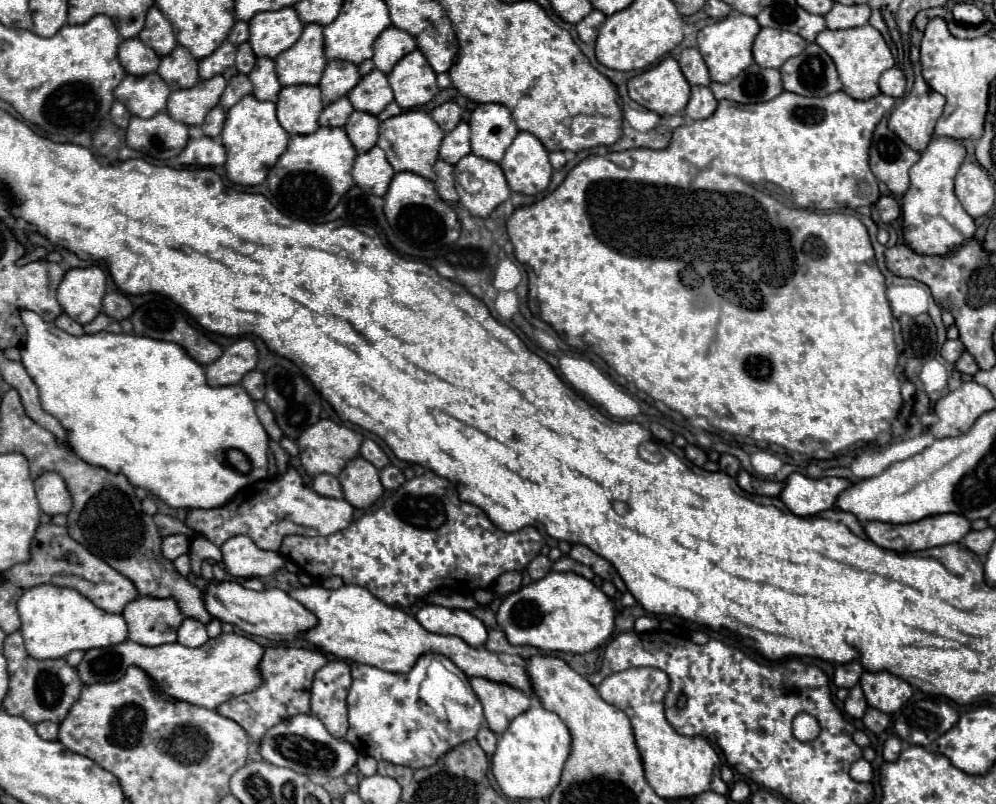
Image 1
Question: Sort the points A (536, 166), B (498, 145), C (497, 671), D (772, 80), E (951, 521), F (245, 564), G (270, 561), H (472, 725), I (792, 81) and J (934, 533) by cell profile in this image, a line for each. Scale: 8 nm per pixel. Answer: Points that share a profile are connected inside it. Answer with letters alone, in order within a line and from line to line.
A
B
C
D
E J
F G
H
I

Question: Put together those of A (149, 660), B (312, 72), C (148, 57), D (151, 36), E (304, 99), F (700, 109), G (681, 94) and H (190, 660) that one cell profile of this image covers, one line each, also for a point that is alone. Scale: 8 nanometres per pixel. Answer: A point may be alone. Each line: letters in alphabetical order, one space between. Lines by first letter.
A H
B
C
D
E
F
G

